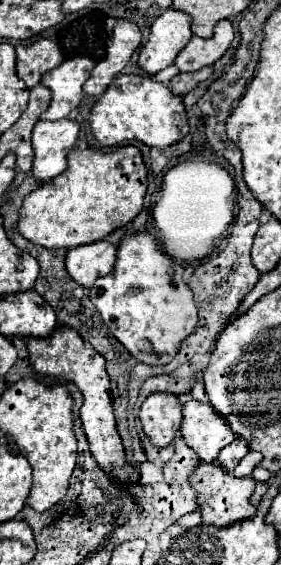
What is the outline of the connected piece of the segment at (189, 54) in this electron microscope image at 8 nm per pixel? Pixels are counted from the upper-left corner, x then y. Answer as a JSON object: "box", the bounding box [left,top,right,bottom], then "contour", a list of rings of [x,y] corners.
{"box":[175,19,235,71],"contour":[[[223,19],[215,25],[215,35],[211,39],[201,39],[193,35],[187,47],[177,55],[175,65],[179,67],[179,71],[199,71],[201,67],[213,65],[231,47],[233,37],[235,31],[231,21]]]}

